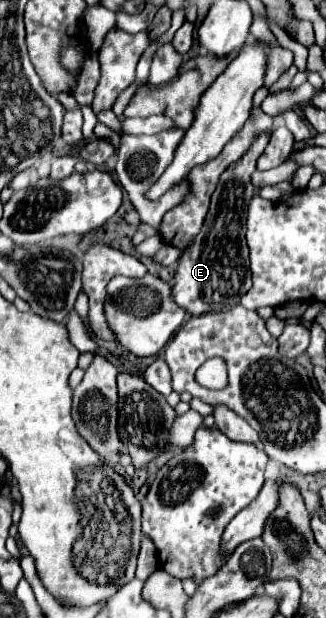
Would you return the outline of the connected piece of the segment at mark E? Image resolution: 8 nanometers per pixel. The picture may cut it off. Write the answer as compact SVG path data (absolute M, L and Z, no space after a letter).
M260 134L250 150L236 162L226 168L220 176L220 184L212 194L212 204L206 214L204 226L198 236L192 240L188 248L182 250L178 258L172 298L178 306L182 306L192 316L200 316L206 312L216 312L224 308L232 308L240 302L240 298L252 288L252 270L248 260L248 246L244 240L246 234L246 210L254 194L254 186L250 184L250 174L256 168L258 156L268 146L270 134Z

